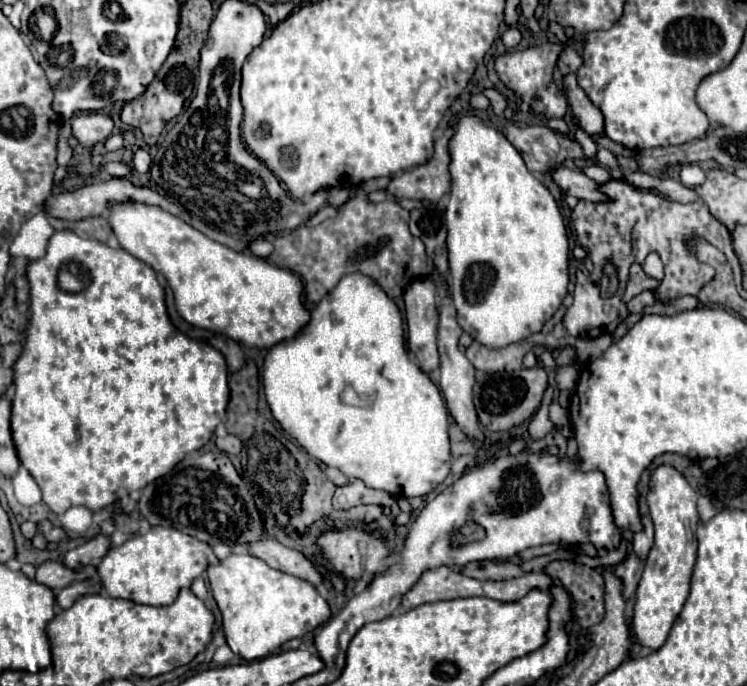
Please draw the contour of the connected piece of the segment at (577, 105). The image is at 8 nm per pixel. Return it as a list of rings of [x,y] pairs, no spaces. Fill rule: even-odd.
[[[575,74],[563,78],[563,90],[567,94],[573,116],[579,120],[579,126],[591,136],[605,136],[605,120],[597,106],[591,104],[587,94],[579,88]]]

